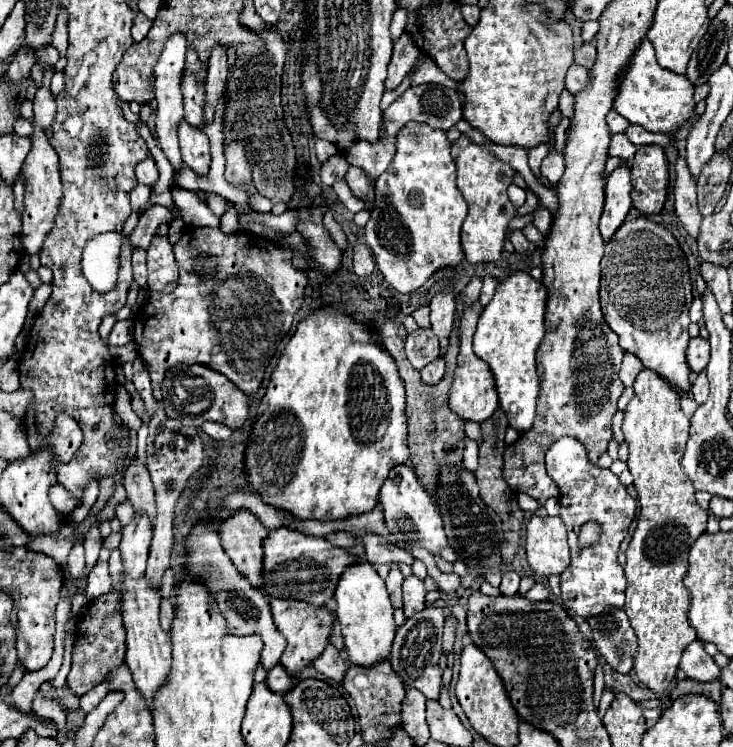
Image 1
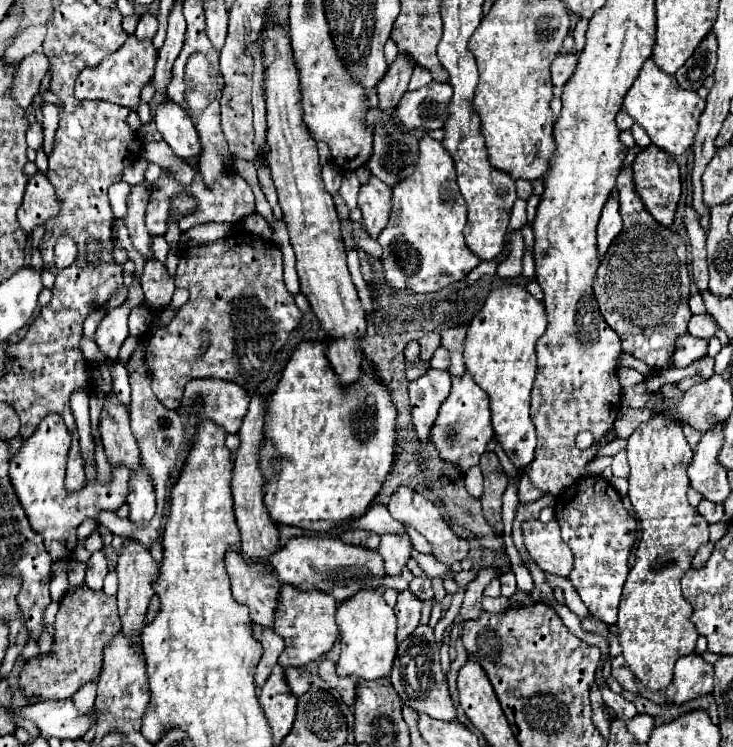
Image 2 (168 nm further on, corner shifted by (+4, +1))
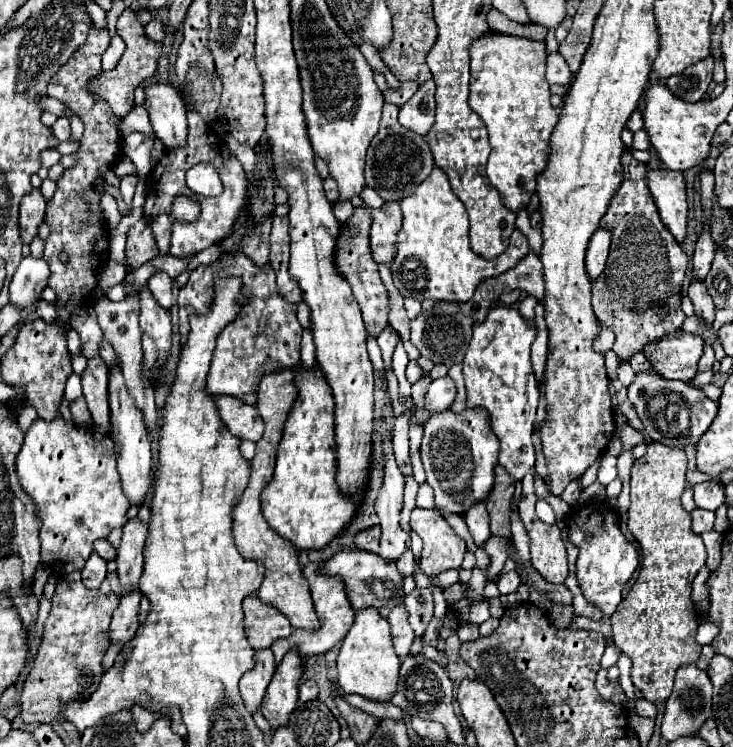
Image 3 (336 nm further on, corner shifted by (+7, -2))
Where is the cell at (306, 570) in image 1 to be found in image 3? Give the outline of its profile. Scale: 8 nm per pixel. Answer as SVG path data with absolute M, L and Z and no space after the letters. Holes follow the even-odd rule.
M339 551L335 557L331 557L329 561L323 563L323 573L325 575L337 575L343 577L345 587L347 587L347 595L349 601L353 605L353 609L365 609L365 607L373 607L373 609L381 609L381 607L397 607L397 603L403 603L403 577L399 575L395 561L387 561L381 559L375 553L367 553L367 551Z

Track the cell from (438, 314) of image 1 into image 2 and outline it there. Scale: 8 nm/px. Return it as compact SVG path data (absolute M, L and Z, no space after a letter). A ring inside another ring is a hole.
M440 344L440 348L434 352L434 356L432 356L432 360L430 360L430 366L432 368L448 368L450 366L450 354L448 354L448 350Z

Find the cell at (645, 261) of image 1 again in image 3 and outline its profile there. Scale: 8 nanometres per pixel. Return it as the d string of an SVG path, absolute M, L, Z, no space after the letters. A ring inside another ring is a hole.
M625 149L621 165L623 183L601 219L601 227L611 231L611 251L605 271L593 283L593 311L615 333L613 351L617 357L627 361L633 353L643 351L647 343L681 329L685 321L685 313L681 311L681 283L689 259L659 217L645 183L645 163L633 159L631 151Z

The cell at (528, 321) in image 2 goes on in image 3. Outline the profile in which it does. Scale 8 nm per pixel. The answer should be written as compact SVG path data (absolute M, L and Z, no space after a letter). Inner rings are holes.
M493 307L487 319L473 327L473 339L465 353L463 377L467 389L467 407L481 407L489 413L491 431L499 439L499 465L519 481L535 465L531 431L539 405L539 387L531 367L531 343L537 329L529 327L513 307Z

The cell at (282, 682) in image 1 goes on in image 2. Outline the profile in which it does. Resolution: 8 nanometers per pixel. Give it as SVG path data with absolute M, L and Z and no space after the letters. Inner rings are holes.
M286 668L286 682L290 692L298 698L310 688L310 672L304 668Z

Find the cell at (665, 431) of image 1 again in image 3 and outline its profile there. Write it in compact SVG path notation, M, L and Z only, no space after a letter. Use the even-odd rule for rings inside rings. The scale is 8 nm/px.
M649 443L647 455L633 463L627 529L641 547L641 569L627 599L611 615L613 643L635 661L631 681L653 703L669 699L675 671L695 663L701 653L701 645L695 641L699 621L691 601L691 583L705 565L707 551L701 537L691 531L691 515L681 507L681 493L687 485L685 471L685 451L661 443Z

